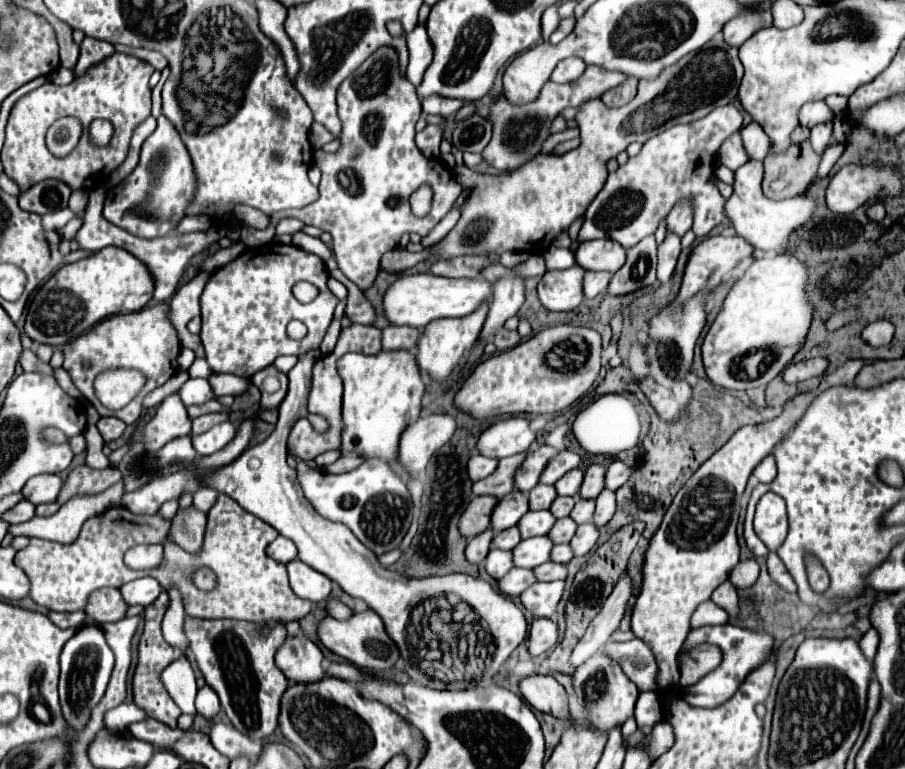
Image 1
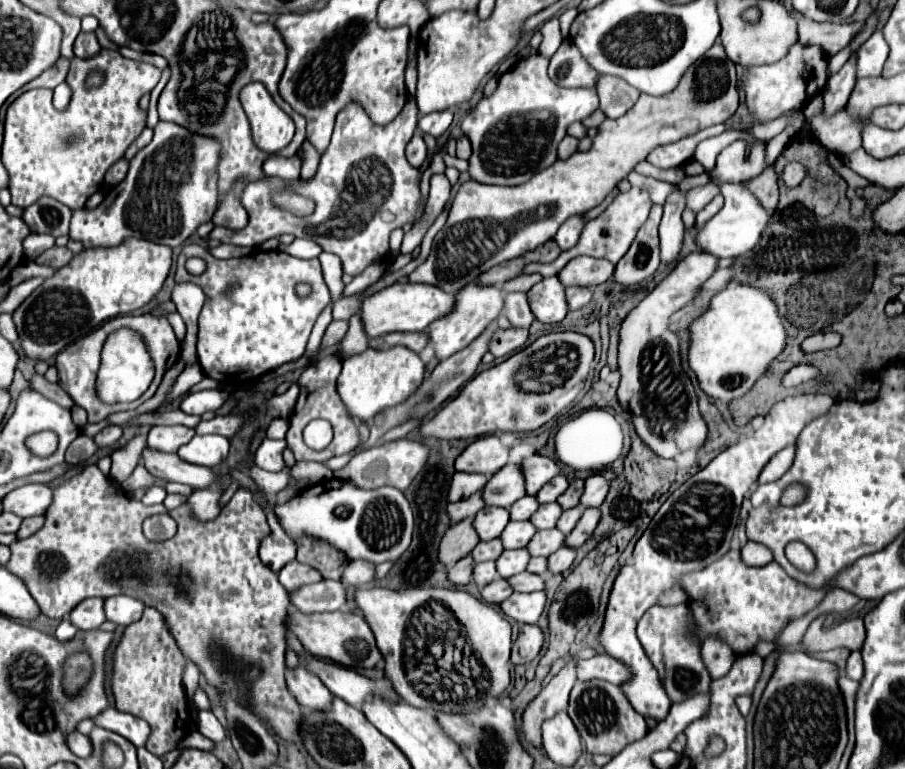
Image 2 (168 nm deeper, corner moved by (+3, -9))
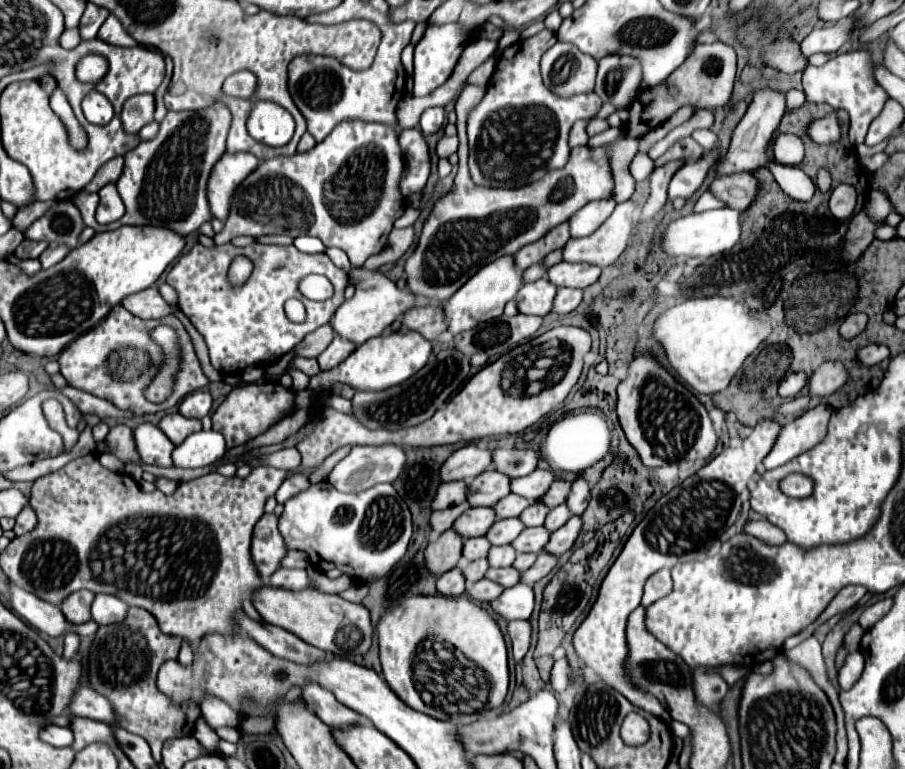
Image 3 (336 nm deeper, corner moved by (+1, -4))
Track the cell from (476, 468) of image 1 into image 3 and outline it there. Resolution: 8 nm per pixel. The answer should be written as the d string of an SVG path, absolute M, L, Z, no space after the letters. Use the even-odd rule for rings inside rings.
M448 481L448 483L442 483L438 487L438 493L432 501L432 509L446 509L446 507L452 507L452 505L458 505L466 499L466 481Z

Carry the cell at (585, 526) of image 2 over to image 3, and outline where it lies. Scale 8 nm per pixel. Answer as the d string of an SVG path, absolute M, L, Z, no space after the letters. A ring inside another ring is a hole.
M574 515L564 527L560 527L558 531L552 533L552 537L550 537L550 541L548 541L544 551L554 553L554 555L562 555L562 553L570 551L574 541L578 539L580 531L582 531L582 519L578 515Z

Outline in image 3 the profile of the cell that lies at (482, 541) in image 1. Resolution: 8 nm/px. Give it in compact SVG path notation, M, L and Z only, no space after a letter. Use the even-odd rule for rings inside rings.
M454 567L448 573L444 573L442 577L438 577L436 587L438 587L438 593L442 595L450 595L450 597L462 595L466 589L464 589L464 575L460 567Z

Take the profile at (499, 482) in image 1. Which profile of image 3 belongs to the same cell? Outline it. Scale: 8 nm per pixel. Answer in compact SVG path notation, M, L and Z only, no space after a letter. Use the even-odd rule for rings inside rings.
M468 501L456 505L456 507L448 507L448 509L442 509L442 511L434 511L432 517L430 517L430 525L432 525L434 535L440 535L440 533L444 533L446 529L450 529L450 527L454 525L454 521L456 521L466 509L470 509L470 503L468 503Z

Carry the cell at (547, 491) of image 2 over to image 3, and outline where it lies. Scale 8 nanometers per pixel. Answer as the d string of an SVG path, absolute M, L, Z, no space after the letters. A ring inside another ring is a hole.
M538 469L538 471L530 473L528 477L512 479L512 493L522 495L530 501L538 501L554 481L556 481L556 475L552 471Z

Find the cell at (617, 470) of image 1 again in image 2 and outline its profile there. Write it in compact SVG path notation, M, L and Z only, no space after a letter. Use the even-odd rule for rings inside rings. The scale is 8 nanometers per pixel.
M600 474L588 476L584 480L584 490L582 490L582 496L580 496L580 506L582 508L598 508L602 504L602 500L606 498L606 488L608 488L608 482Z

